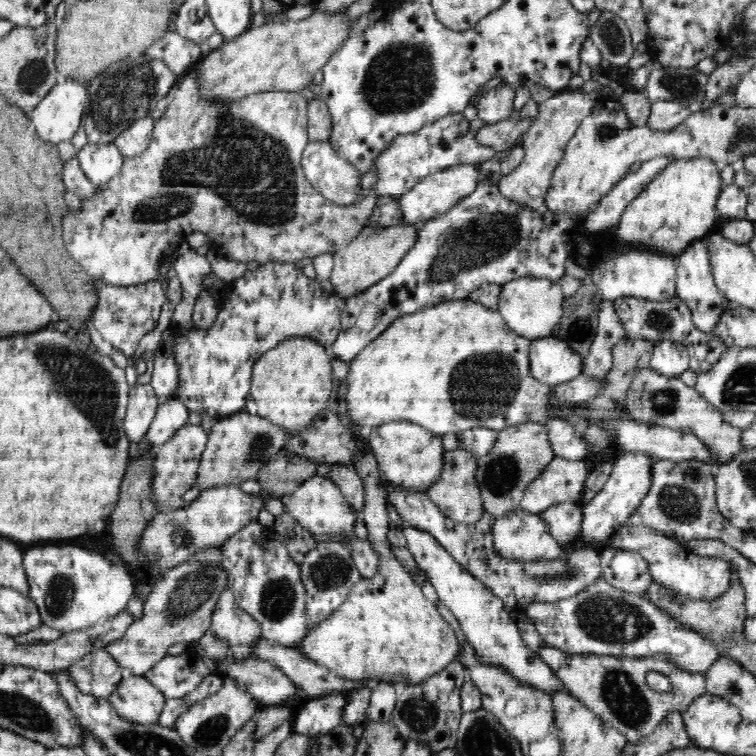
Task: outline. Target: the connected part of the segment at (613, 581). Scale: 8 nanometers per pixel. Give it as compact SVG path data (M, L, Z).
M607 545L599 554L601 576L614 588L645 596L645 589L653 582L648 563L639 552Z

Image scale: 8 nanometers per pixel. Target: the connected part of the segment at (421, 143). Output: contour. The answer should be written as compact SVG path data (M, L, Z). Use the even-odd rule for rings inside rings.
M462 112L446 113L436 122L430 122L426 126L412 133L401 133L396 136L380 153L377 154L376 170L380 180L376 182L376 194L384 196L390 194L395 198L401 197L425 176L444 170L445 168L462 164L479 164L488 162L497 152L491 146L479 143L474 132L468 128L468 120ZM444 138L447 145L440 145Z

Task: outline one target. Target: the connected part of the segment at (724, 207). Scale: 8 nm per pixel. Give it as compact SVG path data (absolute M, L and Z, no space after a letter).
M733 165L724 166L724 170L719 173L726 176L724 180L724 192L720 194L720 204L716 206L719 210L719 217L730 218L732 220L743 220L746 218L746 205L748 204L748 195L746 188L740 188L734 178L736 167Z

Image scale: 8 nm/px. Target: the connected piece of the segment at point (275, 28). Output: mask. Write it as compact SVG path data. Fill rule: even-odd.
M315 9L314 14L312 14L310 18L306 18L306 20L284 20L283 22L280 22L280 24L271 22L259 27L250 27L246 32L243 32L234 38L234 40L223 42L217 49L214 49L213 51L210 50L210 52L206 55L206 58L204 57L204 60L202 60L202 62L198 65L198 73L200 73L200 93L202 93L206 99L214 99L214 101L236 101L244 98L245 96L250 96L252 93L274 91L298 92L308 86L312 82L314 74L323 68L336 51L342 48L344 42L350 38L350 32L352 32L350 22L342 20L342 16L340 16L340 14L336 14L336 16L326 16L326 14L322 14L322 12L316 12Z

